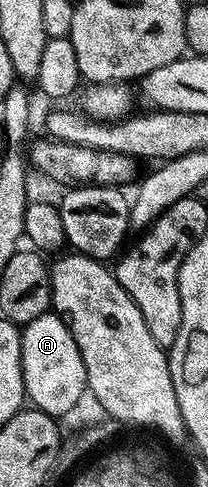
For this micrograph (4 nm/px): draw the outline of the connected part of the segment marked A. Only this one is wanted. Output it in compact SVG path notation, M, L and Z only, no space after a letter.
M45 312L24 324L21 334L21 364L26 396L38 410L53 418L58 419L74 407L81 393L88 390L82 354L79 353L68 322L58 312Z

